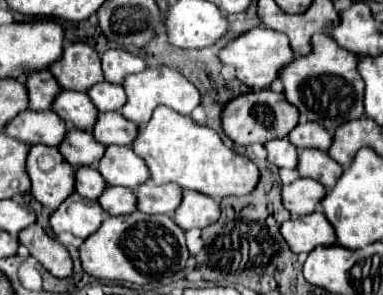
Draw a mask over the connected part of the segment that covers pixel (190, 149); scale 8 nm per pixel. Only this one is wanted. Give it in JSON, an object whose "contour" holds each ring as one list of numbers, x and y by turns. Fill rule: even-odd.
{"contour":[[156,107,150,121,140,127,132,149,146,161,150,181,178,183,182,189,192,189,214,199,228,195,246,195,258,183,258,167,236,151,228,149,214,129,194,123,190,117,178,115,168,107]]}

